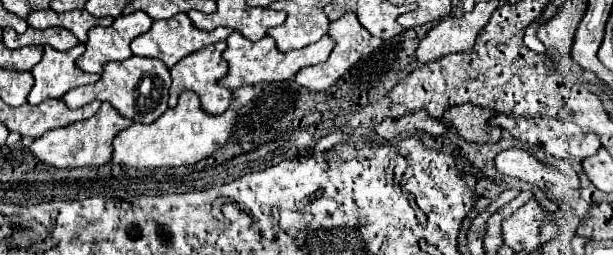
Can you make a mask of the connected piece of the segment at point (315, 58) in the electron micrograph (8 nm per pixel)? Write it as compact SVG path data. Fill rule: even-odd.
M234 31L228 39L230 41L228 41L228 49L224 51L224 59L228 61L230 71L228 71L228 75L224 79L220 79L220 85L226 87L226 89L238 89L242 85L256 85L256 83L262 83L262 81L274 83L274 81L292 79L302 67L324 63L328 59L330 51L334 49L334 41L328 35L324 35L318 43L312 43L312 45L308 45L304 49L288 51L288 53L278 51L272 37L262 37L260 41L248 41L242 33Z

